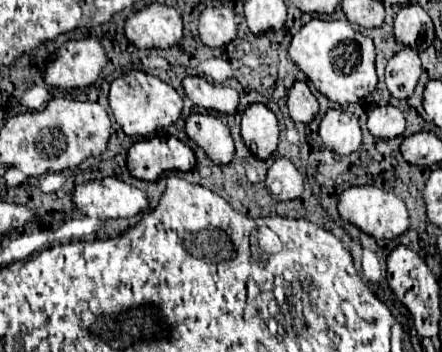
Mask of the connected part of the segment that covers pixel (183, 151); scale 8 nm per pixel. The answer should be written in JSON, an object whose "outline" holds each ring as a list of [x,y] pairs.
{"outline":[[[155,135],[129,149],[127,167],[135,179],[157,181],[165,171],[191,171],[197,157],[191,147],[171,135]]]}

